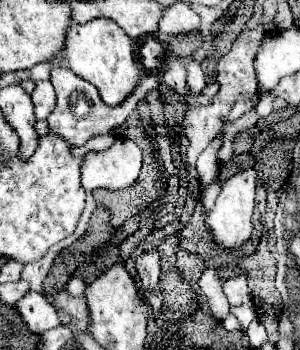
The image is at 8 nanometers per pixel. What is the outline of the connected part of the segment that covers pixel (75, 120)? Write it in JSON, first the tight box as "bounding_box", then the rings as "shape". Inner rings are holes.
{"bounding_box":[48,66,144,146],"shape":[[[62,66],[54,68],[50,82],[56,90],[56,108],[48,116],[48,130],[50,130],[50,134],[62,136],[72,146],[84,146],[88,140],[92,140],[92,136],[110,132],[118,124],[122,124],[128,118],[128,114],[136,108],[134,94],[138,94],[138,88],[144,88],[144,84],[140,82],[140,86],[136,86],[136,92],[132,92],[132,96],[128,96],[128,100],[124,100],[122,104],[112,108],[102,102],[96,86],[92,86],[90,82],[76,76],[70,68],[62,68]],[[130,106],[132,106],[132,110],[130,110]]]}

